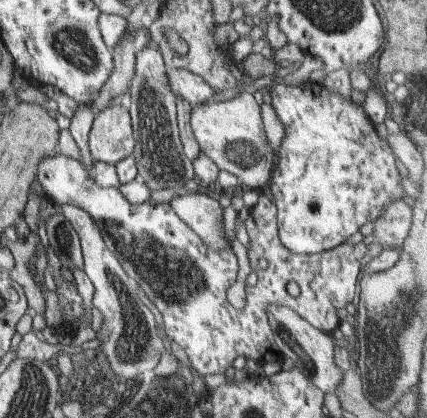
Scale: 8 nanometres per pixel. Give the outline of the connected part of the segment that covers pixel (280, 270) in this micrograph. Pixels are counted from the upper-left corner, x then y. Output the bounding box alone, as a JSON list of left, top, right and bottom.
[36,154,368,375]

